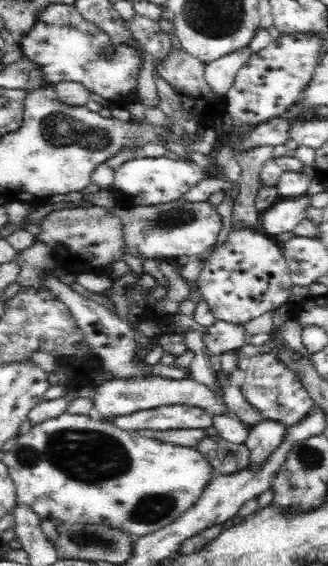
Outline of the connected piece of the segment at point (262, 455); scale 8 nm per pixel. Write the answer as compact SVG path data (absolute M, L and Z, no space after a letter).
M262 419L249 429L245 443L250 449L250 465L259 465L273 452L287 427L280 421Z

